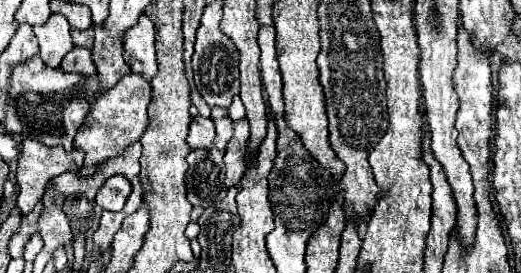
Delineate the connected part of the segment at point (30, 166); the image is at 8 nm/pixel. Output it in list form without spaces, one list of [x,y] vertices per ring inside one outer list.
[[[23,140],[23,148],[21,148],[21,156],[19,156],[19,168],[17,168],[17,184],[19,184],[19,198],[17,198],[17,206],[23,214],[29,214],[33,210],[33,206],[41,200],[45,186],[51,178],[63,174],[63,172],[75,172],[83,166],[83,152],[79,152],[79,148],[75,148],[73,152],[65,152],[59,146],[47,146],[39,140]]]

